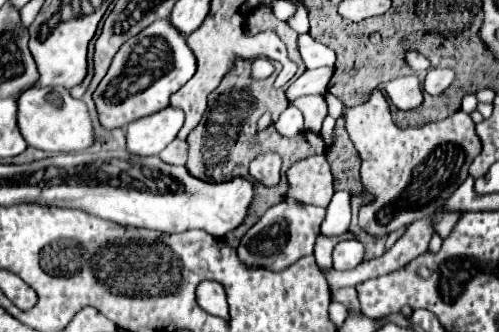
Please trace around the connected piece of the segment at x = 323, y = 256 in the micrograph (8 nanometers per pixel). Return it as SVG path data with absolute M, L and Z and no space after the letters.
M343 233L339 237L319 237L317 239L317 245L315 245L315 259L319 263L321 269L330 269L332 267L332 251L333 247L343 241L343 239L349 239L349 237L355 237L353 233Z

